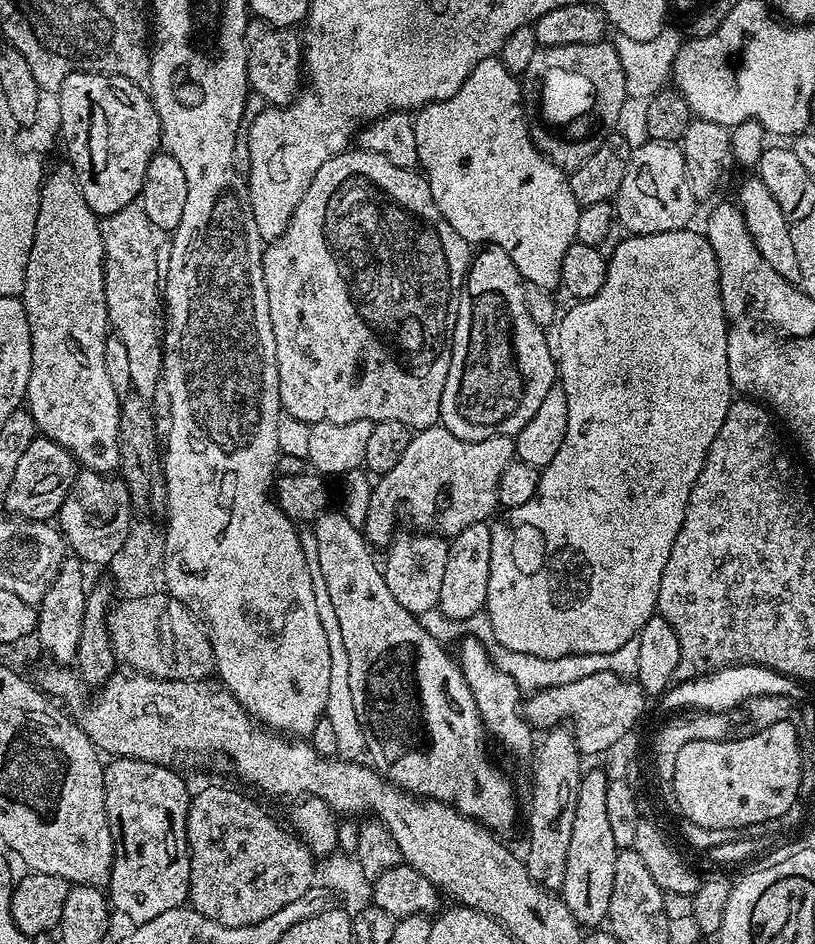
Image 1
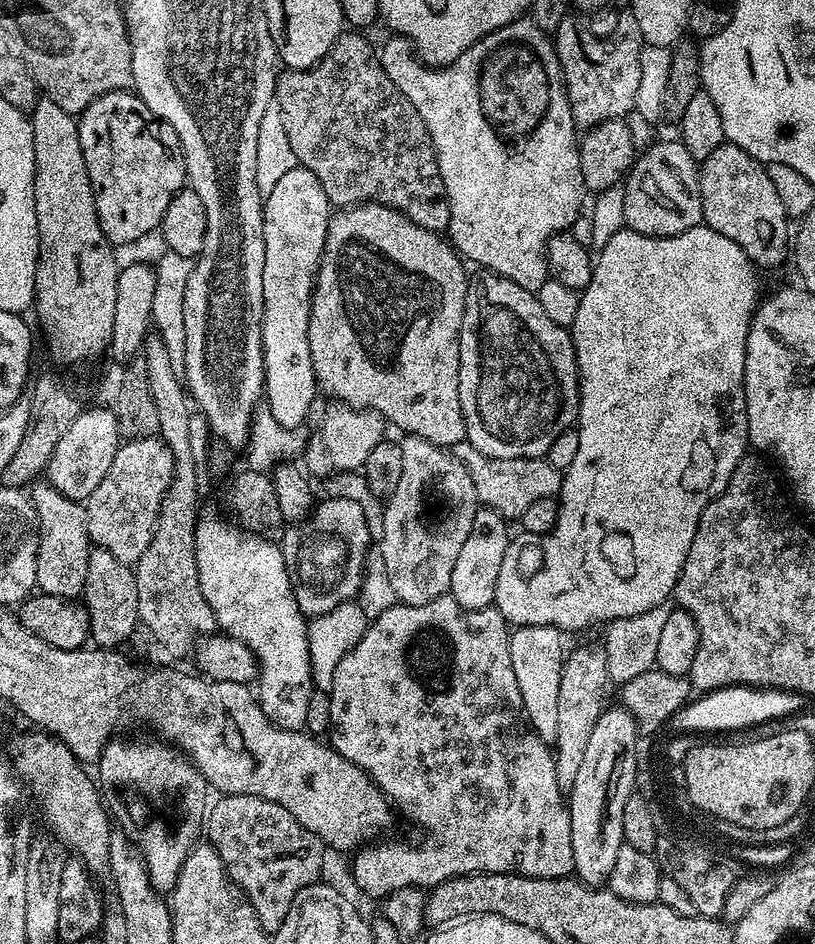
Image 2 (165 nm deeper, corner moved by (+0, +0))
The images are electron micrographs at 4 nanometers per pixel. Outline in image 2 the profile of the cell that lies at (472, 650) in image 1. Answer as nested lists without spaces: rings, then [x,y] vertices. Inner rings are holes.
[[[445,594],[439,596],[434,602],[426,602],[422,606],[410,606],[409,604],[394,603],[392,608],[386,610],[380,617],[373,619],[369,623],[368,628],[364,632],[364,636],[354,646],[354,650],[350,650],[350,654],[346,654],[346,658],[342,658],[342,662],[338,662],[338,670],[334,670],[334,682],[332,683],[332,691],[330,693],[330,718],[332,719],[332,727],[330,729],[331,747],[336,752],[346,758],[350,762],[354,762],[368,776],[372,777],[374,783],[379,786],[381,792],[388,797],[389,801],[397,809],[400,808],[409,816],[410,819],[416,820],[416,824],[420,827],[420,837],[417,840],[388,840],[385,844],[381,842],[372,842],[367,846],[361,847],[359,851],[351,857],[351,870],[353,877],[356,879],[357,886],[361,893],[368,896],[380,896],[379,898],[387,898],[393,892],[402,892],[405,890],[431,890],[437,888],[442,882],[453,880],[456,876],[470,876],[473,872],[517,872],[519,876],[541,876],[542,878],[564,878],[573,871],[572,863],[574,862],[574,846],[572,845],[572,835],[570,834],[570,810],[568,809],[568,801],[566,799],[565,789],[560,787],[560,783],[556,778],[556,762],[554,752],[551,747],[544,745],[544,740],[528,725],[528,720],[524,717],[524,708],[526,702],[522,698],[522,690],[518,690],[518,678],[514,678],[514,662],[510,662],[510,625],[504,616],[496,607],[483,608],[482,610],[466,610],[462,606],[458,606],[458,602],[453,600],[451,595]]]

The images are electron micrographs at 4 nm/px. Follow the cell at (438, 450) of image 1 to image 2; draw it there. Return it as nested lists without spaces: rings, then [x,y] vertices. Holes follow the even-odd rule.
[[[467,442],[455,445],[454,455],[466,466],[481,505],[502,514],[509,522],[519,521],[526,514],[526,510],[534,506],[534,502],[559,497],[560,487],[564,485],[564,472],[555,468],[553,464],[549,464],[544,458],[499,460],[482,454],[475,446]]]

